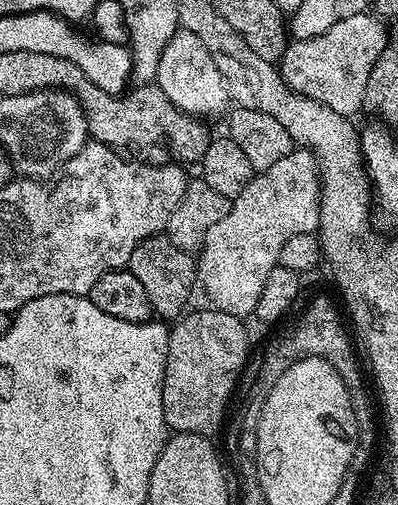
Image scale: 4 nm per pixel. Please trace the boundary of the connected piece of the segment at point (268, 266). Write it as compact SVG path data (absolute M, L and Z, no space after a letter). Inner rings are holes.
M296 148L277 160L273 168L258 171L245 192L233 199L227 215L209 228L209 236L197 251L197 282L207 293L208 303L238 318L254 315L265 279L279 265L285 240L298 234L315 234L318 228L319 172L315 156L310 149Z

